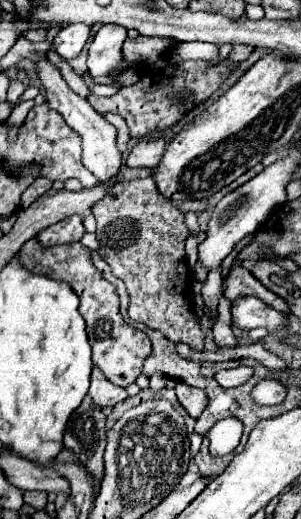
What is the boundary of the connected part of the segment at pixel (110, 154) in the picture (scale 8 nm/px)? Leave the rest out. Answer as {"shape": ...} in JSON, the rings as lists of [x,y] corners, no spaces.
{"shape":[[[44,59],[36,65],[38,65],[38,75],[40,75],[40,81],[42,81],[42,87],[44,87],[46,103],[54,111],[58,111],[64,117],[66,125],[70,129],[74,129],[74,133],[78,133],[80,139],[82,139],[82,161],[84,161],[86,169],[90,169],[90,173],[98,181],[108,181],[108,179],[116,177],[120,173],[120,167],[122,167],[122,153],[116,147],[116,127],[110,125],[102,115],[98,115],[84,97],[76,95],[52,63],[48,63]]]}

